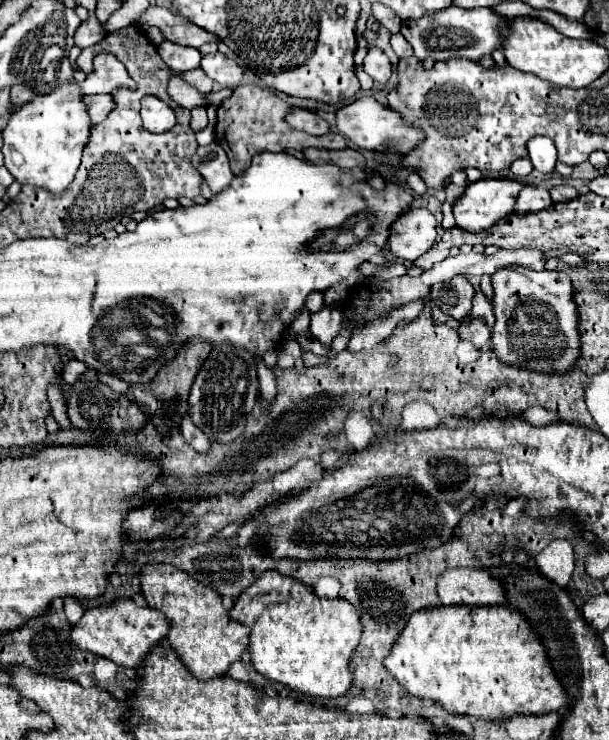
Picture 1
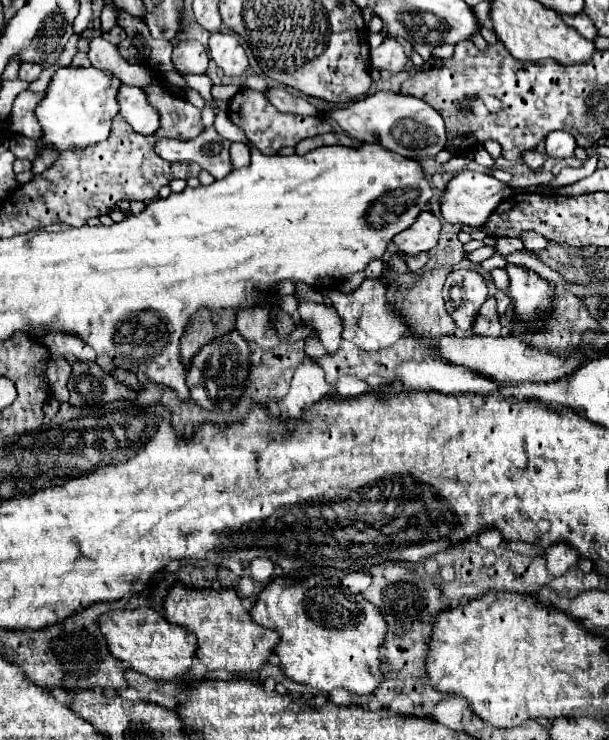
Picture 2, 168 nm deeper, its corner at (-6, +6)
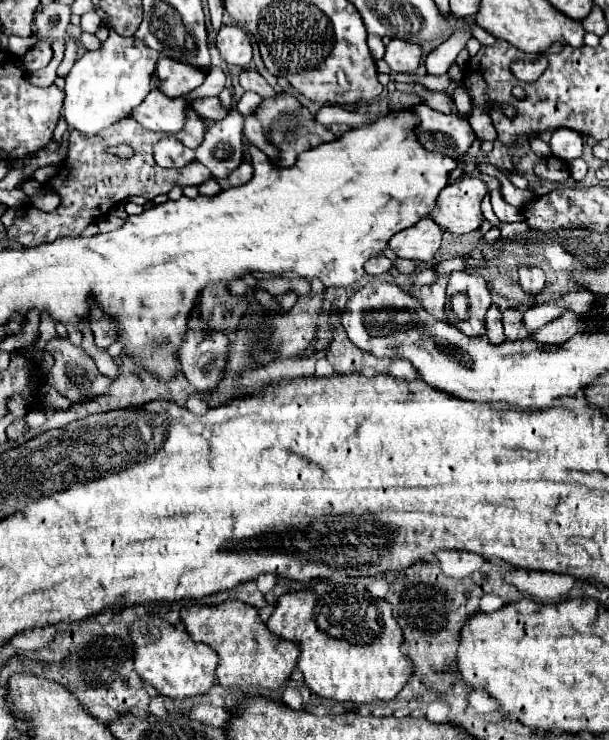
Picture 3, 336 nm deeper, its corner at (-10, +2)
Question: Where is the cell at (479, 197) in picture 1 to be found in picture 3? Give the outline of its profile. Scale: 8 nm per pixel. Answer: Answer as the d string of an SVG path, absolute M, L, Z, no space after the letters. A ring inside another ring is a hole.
M462 177L450 185L446 185L436 201L436 207L432 209L430 217L446 231L450 233L470 233L476 231L484 215L480 211L480 203L484 195L488 193L484 181L478 177Z

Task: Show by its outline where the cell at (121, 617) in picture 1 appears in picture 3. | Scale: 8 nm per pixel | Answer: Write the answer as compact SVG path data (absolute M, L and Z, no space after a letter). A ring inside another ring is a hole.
M140 617L130 627L134 639L134 667L136 673L150 683L158 693L170 699L186 699L196 695L206 695L210 687L216 683L216 667L218 655L206 647L204 643L196 643L190 639L186 631L170 625L168 621L154 617Z

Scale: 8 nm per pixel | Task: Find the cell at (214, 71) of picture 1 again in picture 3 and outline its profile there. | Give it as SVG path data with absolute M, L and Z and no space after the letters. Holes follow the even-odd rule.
M224 25L218 31L216 47L220 49L220 55L226 63L240 65L240 67L248 67L252 63L250 33L240 25Z

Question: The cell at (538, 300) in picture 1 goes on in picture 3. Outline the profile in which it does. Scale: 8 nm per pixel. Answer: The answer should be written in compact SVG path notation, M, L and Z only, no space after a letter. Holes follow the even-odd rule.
M522 265L522 267L518 269L518 273L520 273L520 285L522 285L522 289L524 289L526 293L536 295L536 293L542 291L542 287L544 287L544 283L546 283L546 277L544 277L544 271L542 271L542 269Z

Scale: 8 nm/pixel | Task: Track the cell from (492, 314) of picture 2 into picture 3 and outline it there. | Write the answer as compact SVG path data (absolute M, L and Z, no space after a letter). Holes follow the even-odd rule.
M492 305L488 309L488 315L486 315L486 337L494 345L502 345L506 341L504 339L504 329L502 329L502 313L496 305Z

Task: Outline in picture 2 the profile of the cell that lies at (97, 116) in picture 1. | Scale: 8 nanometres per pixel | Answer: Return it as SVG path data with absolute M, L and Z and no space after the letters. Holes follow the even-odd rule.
M120 87L118 97L120 115L134 127L134 131L142 135L152 135L158 129L158 115L154 115L154 107L146 103L146 95L140 87Z

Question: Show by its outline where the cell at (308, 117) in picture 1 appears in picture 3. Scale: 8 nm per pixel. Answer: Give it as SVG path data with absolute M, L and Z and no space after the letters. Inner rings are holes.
M244 69L244 71L240 73L240 85L242 85L246 91L256 91L256 93L260 93L264 99L276 95L274 89L266 83L266 79L264 79L258 71L254 71L254 69Z

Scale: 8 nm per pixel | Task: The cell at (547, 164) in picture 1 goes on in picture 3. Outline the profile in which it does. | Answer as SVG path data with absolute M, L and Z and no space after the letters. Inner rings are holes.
M556 129L552 131L552 139L550 139L550 149L554 155L558 155L560 159L576 159L582 155L584 149L584 137L578 131L570 131L570 129Z

